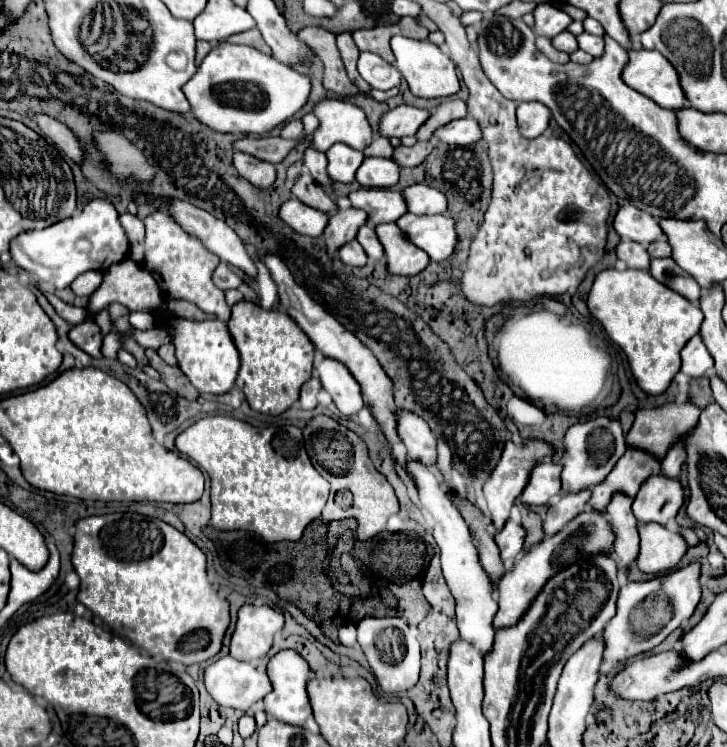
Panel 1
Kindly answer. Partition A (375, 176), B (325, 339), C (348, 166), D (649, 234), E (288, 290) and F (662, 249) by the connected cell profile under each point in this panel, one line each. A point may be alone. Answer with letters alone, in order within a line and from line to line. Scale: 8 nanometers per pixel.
A
B E
C
D
F

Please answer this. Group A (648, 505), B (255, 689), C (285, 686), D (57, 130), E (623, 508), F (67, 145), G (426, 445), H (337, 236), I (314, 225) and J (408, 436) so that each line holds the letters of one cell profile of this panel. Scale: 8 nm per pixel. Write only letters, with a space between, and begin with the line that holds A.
A
B
C
D F
E
G J
H
I

